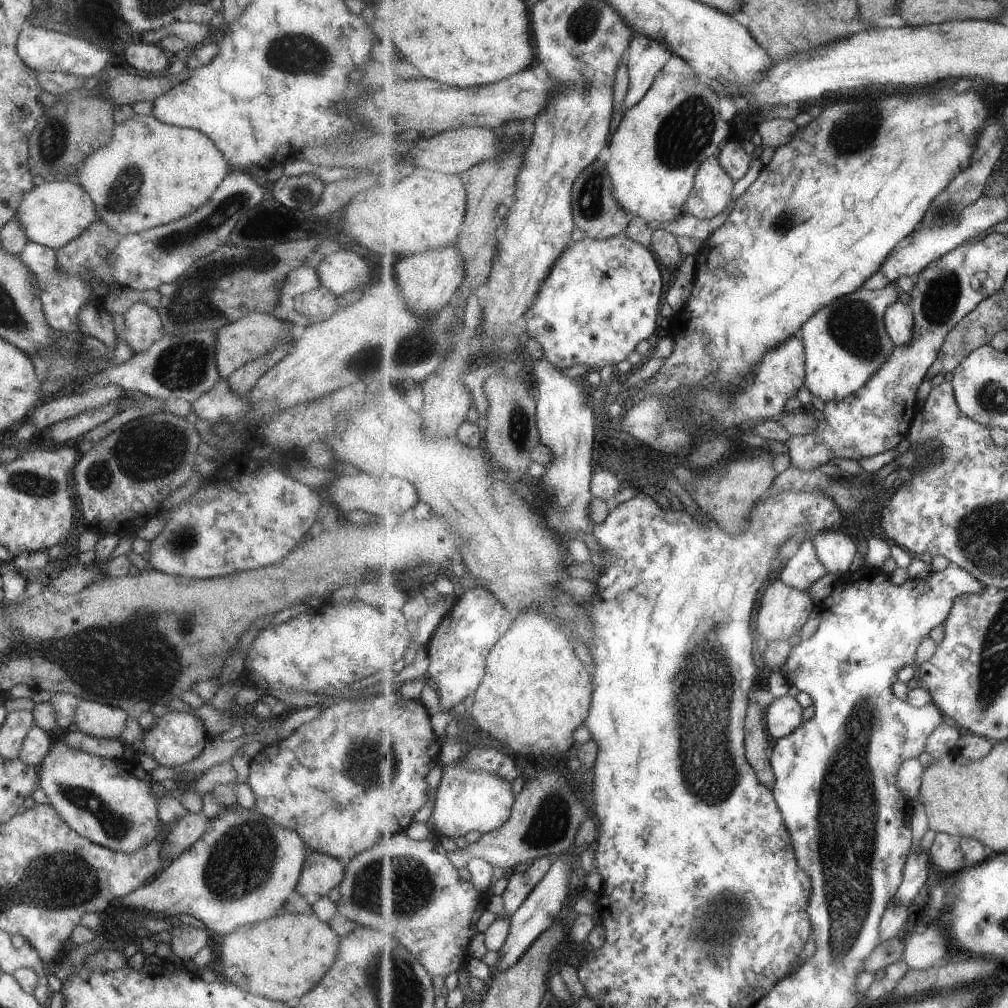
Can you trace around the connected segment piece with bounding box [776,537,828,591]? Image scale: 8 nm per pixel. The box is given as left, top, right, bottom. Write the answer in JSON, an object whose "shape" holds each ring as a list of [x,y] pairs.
{"shape":[[[810,537],[799,544],[798,551],[788,560],[776,577],[787,586],[808,591],[819,578],[828,574],[825,564],[819,560],[817,550]]]}

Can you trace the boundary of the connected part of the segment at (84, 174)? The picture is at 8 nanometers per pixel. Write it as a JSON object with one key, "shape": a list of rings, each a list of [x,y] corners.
{"shape":[[[132,113],[127,120],[114,124],[107,144],[81,160],[75,176],[95,206],[95,218],[123,237],[192,214],[231,170],[201,132]]]}

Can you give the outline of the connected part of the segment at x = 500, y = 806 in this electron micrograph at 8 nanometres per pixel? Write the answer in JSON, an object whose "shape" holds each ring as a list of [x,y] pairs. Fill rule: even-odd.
{"shape":[[[463,757],[454,764],[443,766],[443,779],[437,790],[435,812],[429,826],[435,836],[442,837],[464,837],[474,831],[481,835],[491,833],[511,818],[515,802],[509,780],[497,774],[471,770],[467,766],[467,758]]]}

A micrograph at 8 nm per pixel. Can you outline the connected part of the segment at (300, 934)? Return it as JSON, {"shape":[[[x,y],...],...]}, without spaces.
{"shape":[[[279,911],[269,919],[239,926],[219,938],[223,980],[256,996],[292,1004],[327,973],[337,954],[339,937],[317,916]]]}

